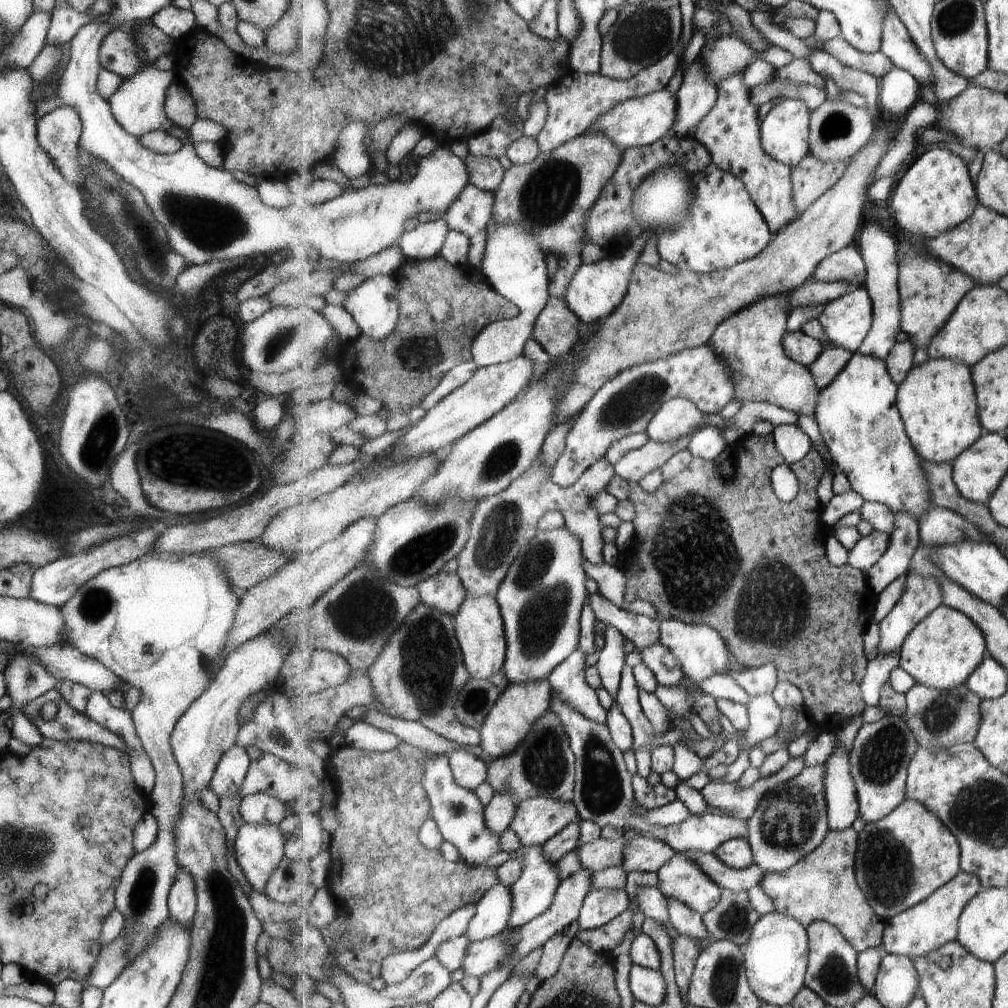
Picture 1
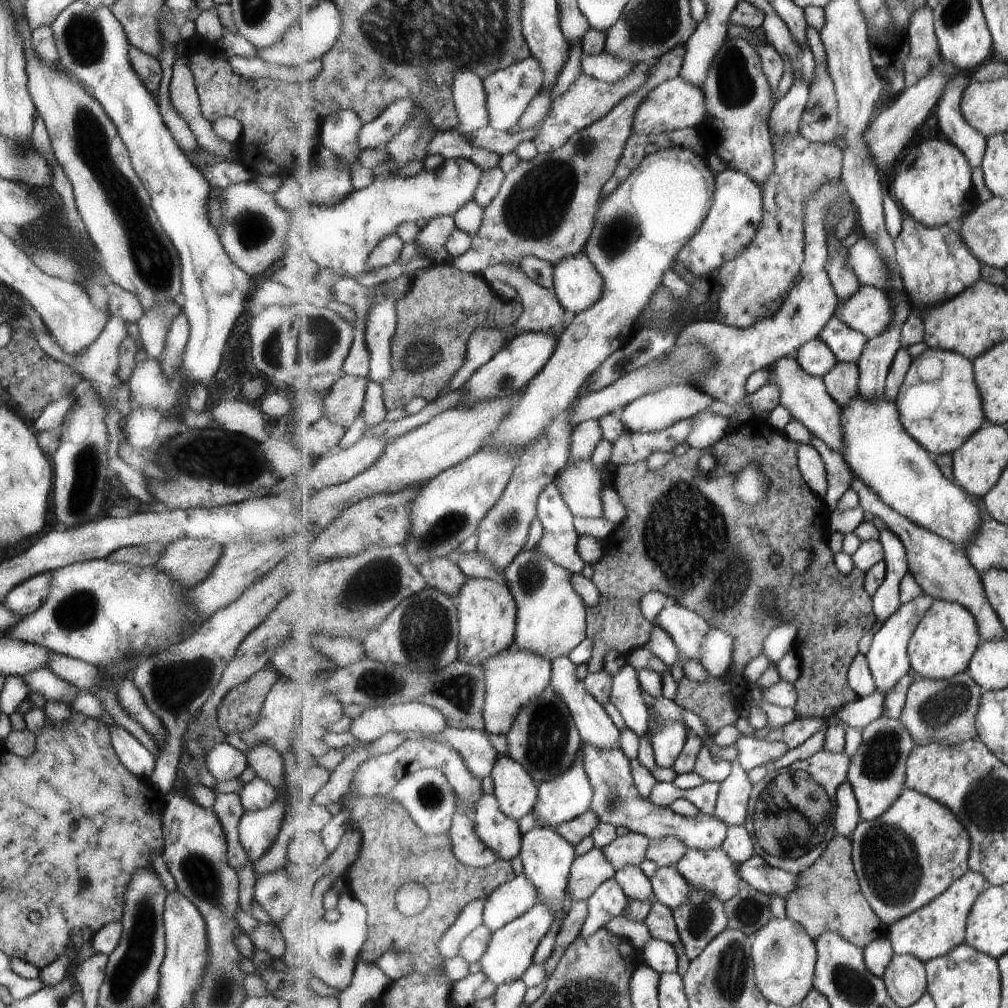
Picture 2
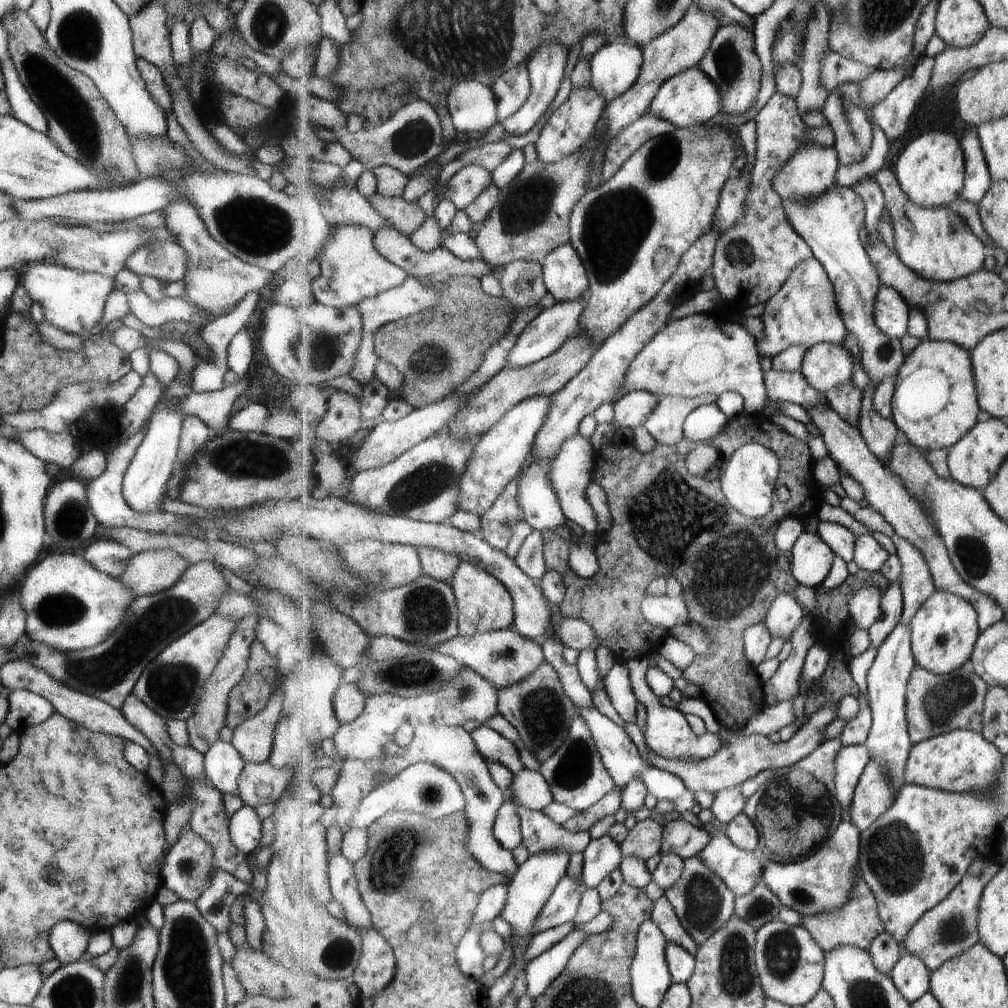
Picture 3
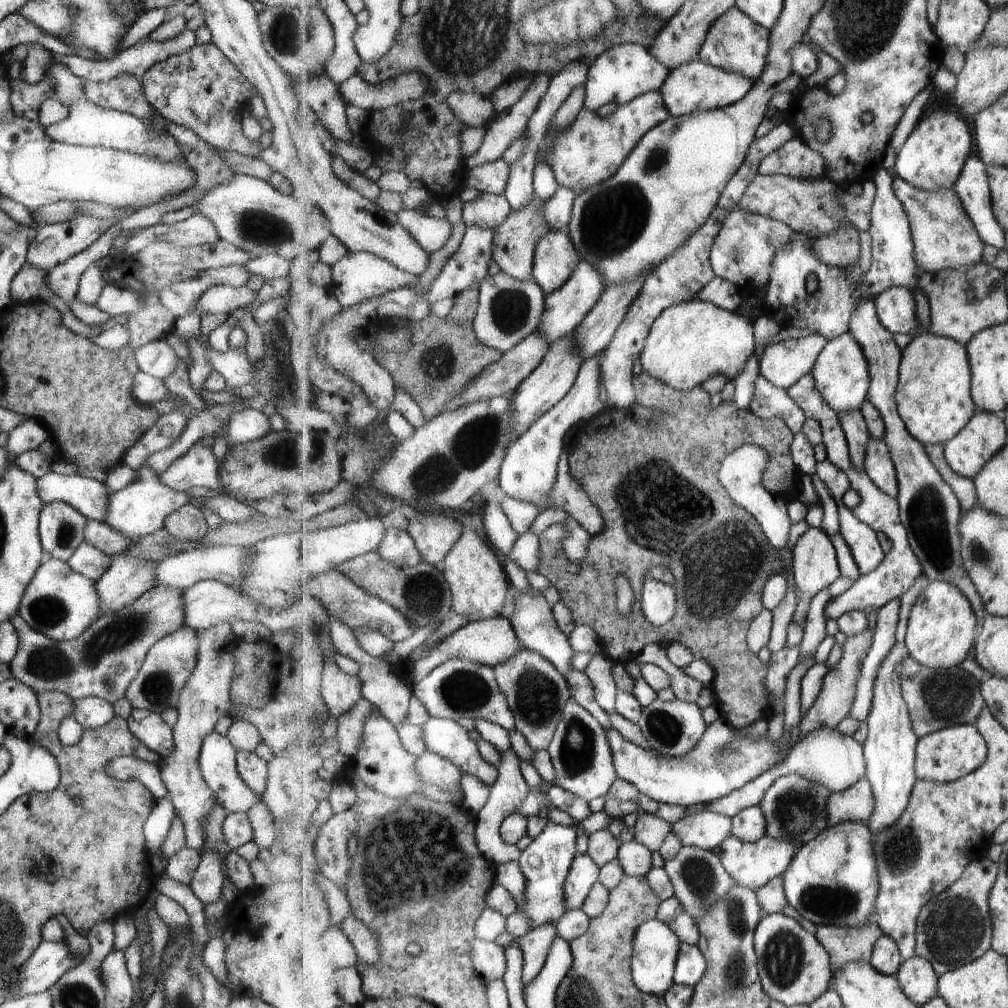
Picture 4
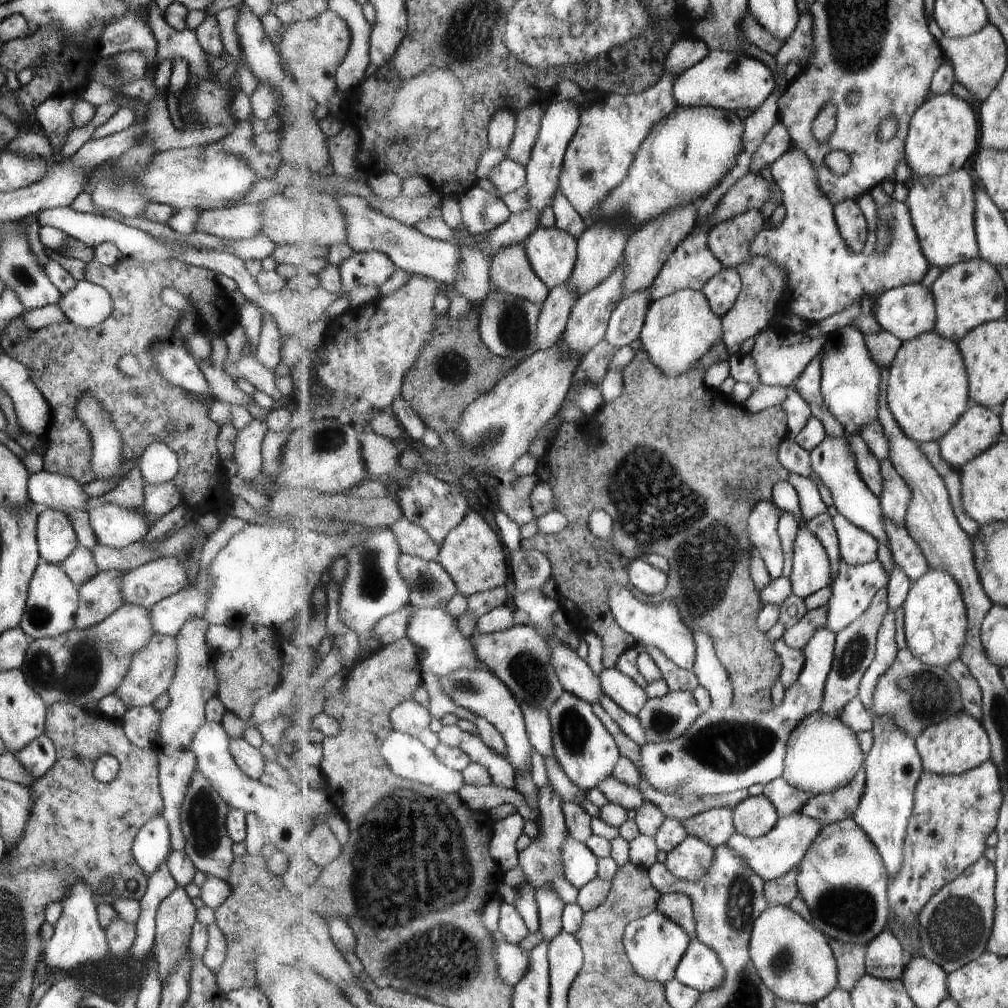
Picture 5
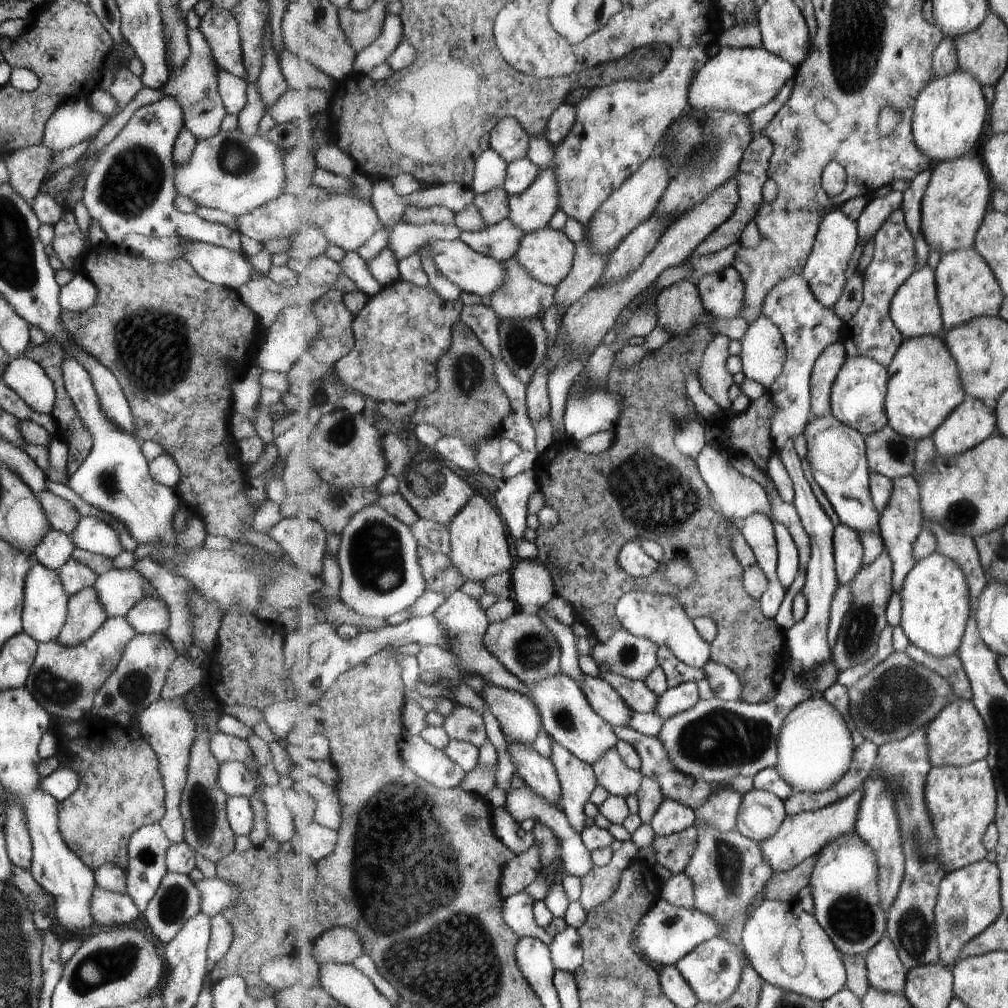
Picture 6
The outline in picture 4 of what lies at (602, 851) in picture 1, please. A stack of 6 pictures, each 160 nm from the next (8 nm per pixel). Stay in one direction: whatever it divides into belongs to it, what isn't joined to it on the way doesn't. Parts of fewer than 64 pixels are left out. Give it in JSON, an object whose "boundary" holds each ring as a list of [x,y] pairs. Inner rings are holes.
{"boundary":[[[640,810],[635,827],[635,841],[644,844],[650,851],[659,853],[665,839],[672,833],[672,824],[664,818]]]}

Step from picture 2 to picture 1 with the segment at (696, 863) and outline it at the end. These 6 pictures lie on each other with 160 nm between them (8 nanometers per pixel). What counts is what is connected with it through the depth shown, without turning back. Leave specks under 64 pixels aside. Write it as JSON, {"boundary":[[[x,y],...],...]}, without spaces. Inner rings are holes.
{"boundary":[[[677,853],[657,872],[659,890],[668,899],[683,902],[704,915],[713,910],[721,900],[723,889],[696,861]]]}

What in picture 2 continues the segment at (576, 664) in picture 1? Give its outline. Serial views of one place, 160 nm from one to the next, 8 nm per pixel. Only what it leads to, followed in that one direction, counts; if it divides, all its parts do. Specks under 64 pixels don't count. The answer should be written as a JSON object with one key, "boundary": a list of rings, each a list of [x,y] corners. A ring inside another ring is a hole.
{"boundary":[[[561,657],[552,662],[552,681],[550,685],[561,697],[561,700],[564,700],[568,704],[583,741],[594,744],[601,750],[620,749],[620,744],[624,741],[620,736],[621,730],[611,720],[605,707],[601,703],[598,703],[591,693],[584,691],[584,686],[578,677],[578,665],[569,657]]]}

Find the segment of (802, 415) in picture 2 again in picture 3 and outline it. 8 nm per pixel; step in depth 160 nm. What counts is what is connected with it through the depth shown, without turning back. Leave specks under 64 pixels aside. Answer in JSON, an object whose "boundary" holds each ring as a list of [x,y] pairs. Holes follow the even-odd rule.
{"boundary":[[[823,405],[820,407],[811,407],[805,411],[812,418],[812,423],[820,430],[827,452],[839,465],[840,472],[843,475],[846,473],[849,474],[862,484],[868,506],[880,512],[881,516],[886,518],[886,521],[901,538],[907,539],[914,547],[917,547],[919,552],[922,552],[923,558],[927,561],[931,569],[936,589],[938,591],[953,593],[973,604],[978,612],[981,633],[993,627],[994,624],[1005,620],[1005,610],[1002,606],[988,594],[978,591],[960,575],[960,572],[957,572],[944,540],[941,538],[941,535],[938,535],[933,524],[930,523],[929,517],[909,494],[909,491],[900,479],[897,479],[893,473],[890,473],[885,468],[885,465],[877,458],[877,455],[873,454],[872,449],[865,442],[860,429],[854,427],[831,405],[827,405],[826,407]]]}

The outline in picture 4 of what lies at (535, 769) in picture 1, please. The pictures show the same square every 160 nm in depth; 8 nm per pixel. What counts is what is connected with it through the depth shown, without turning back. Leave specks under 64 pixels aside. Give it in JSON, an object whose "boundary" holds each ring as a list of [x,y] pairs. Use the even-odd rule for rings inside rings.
{"boundary":[[[522,648],[511,660],[496,666],[494,671],[515,714],[516,728],[525,735],[534,752],[547,751],[572,696],[568,680],[548,658],[527,648]]]}

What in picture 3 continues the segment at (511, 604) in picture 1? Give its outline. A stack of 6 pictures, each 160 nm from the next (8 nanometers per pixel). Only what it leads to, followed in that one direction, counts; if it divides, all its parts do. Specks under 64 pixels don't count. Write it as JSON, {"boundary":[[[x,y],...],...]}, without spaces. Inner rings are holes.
{"boundary":[[[562,617],[557,624],[557,632],[558,638],[566,647],[577,649],[579,652],[585,649],[595,651],[600,646],[594,628],[579,618]]]}

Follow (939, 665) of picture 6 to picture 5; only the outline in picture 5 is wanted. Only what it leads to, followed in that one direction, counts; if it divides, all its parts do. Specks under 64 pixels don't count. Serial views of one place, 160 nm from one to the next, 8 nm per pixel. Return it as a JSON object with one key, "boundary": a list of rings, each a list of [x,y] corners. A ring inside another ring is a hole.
{"boundary":[[[960,658],[952,662],[947,669],[960,684],[964,697],[964,710],[982,722],[984,717],[982,709],[984,694],[979,681]]]}

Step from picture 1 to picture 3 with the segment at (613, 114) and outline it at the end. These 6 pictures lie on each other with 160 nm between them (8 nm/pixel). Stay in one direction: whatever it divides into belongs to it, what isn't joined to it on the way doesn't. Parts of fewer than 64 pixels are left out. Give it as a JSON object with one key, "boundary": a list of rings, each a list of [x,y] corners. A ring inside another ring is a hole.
{"boundary":[[[693,67],[666,80],[653,99],[648,112],[684,129],[699,124],[704,125],[707,120],[722,112],[723,104],[724,98],[715,81],[699,67]]]}

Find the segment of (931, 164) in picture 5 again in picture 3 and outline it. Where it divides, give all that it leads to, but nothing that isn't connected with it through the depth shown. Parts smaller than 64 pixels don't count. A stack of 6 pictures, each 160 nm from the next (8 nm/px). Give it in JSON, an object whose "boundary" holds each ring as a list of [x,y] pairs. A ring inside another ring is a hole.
{"boundary":[[[930,131],[912,140],[898,156],[894,172],[907,196],[925,208],[949,206],[962,198],[966,160],[960,140],[947,132]]]}

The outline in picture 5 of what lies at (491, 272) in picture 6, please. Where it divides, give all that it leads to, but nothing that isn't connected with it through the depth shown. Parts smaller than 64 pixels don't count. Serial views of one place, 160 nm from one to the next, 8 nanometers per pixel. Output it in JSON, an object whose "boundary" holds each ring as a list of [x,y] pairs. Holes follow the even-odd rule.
{"boundary":[[[345,194],[335,196],[335,198],[345,219],[347,244],[353,252],[377,251],[388,256],[398,268],[410,275],[434,278],[445,285],[454,284],[462,255],[461,246],[457,246],[456,242],[448,243],[424,236],[417,228],[410,227],[392,216],[379,212],[366,198]]]}

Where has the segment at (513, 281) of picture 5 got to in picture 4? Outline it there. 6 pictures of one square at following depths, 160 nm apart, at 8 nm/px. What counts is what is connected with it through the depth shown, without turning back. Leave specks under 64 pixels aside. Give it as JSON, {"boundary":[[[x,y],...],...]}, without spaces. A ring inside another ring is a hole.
{"boundary":[[[533,195],[529,204],[523,205],[523,208],[512,208],[505,222],[494,230],[492,258],[499,264],[503,272],[513,275],[522,281],[534,279],[537,243],[540,243],[540,240],[550,230],[554,230],[550,228],[550,224],[545,218],[543,210],[545,203],[539,195]]]}

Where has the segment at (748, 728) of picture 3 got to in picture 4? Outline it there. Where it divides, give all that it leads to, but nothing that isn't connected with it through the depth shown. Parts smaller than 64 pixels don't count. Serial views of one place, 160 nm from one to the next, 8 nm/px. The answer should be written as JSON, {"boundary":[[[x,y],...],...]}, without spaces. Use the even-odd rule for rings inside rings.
{"boundary":[[[830,587],[824,588],[817,596],[814,596],[803,628],[803,639],[800,643],[801,660],[809,656],[814,657],[823,640],[828,637],[825,631],[825,609],[831,600]]]}

